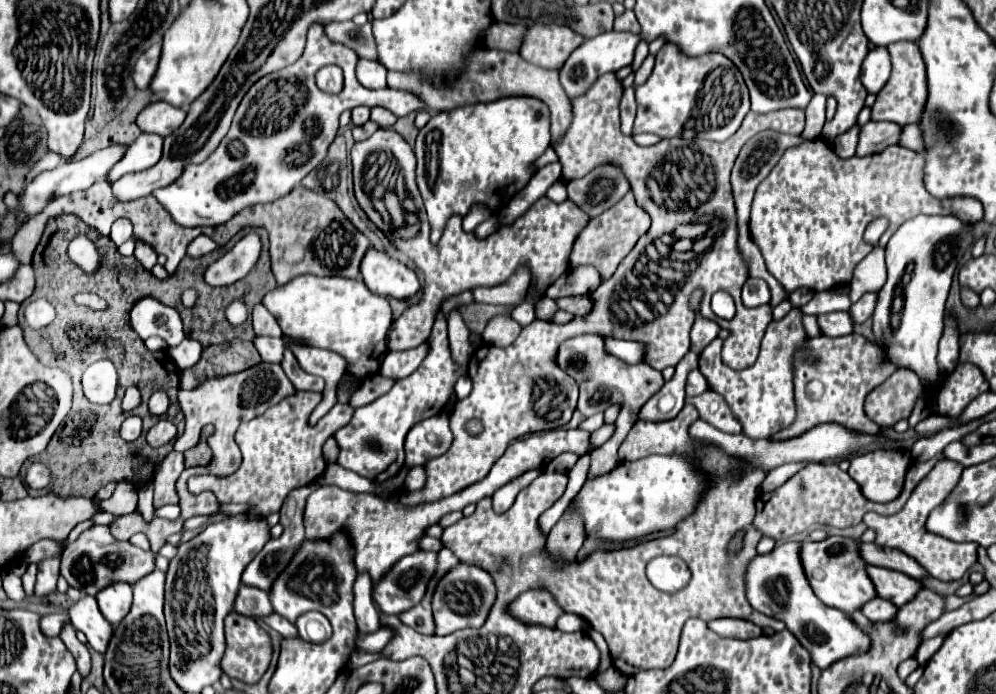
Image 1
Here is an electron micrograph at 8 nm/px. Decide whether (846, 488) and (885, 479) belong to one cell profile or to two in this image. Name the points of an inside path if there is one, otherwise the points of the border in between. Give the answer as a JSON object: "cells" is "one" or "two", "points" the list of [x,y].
{"cells":"two","points":[[848,472],[850,477],[860,485],[864,497],[876,502]]}

